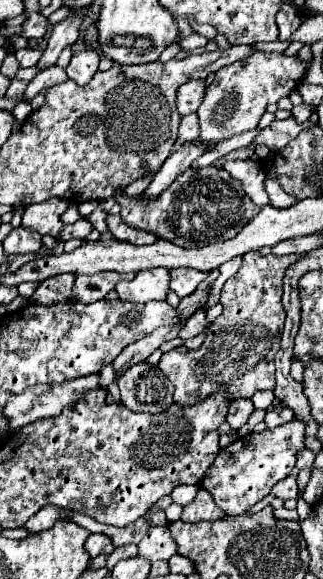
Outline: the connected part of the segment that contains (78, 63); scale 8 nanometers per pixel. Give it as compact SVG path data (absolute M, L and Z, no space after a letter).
M83 50L79 54L75 54L67 66L67 76L73 78L79 86L85 86L97 72L99 68L99 54L91 52L91 50Z

